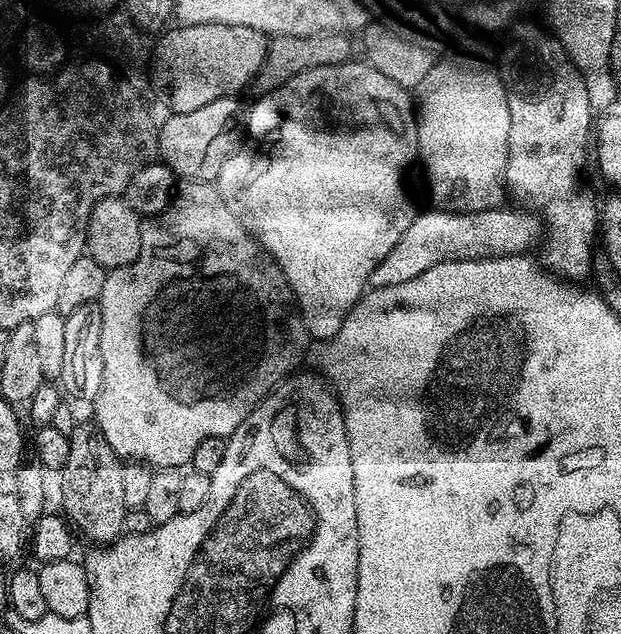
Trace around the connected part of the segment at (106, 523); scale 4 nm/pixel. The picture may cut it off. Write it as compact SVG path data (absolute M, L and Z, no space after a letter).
M76 431L71 435L72 454L70 459L66 459L66 467L62 471L65 509L63 512L79 532L81 529L90 540L96 541L92 543L103 547L117 540L125 532L124 520L130 516L125 502L123 479L126 465L99 432L91 432Z

